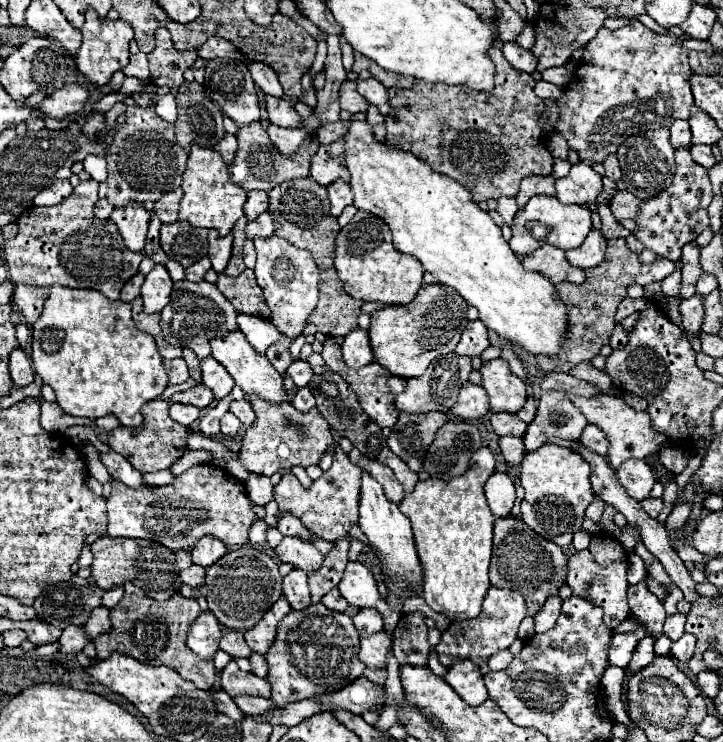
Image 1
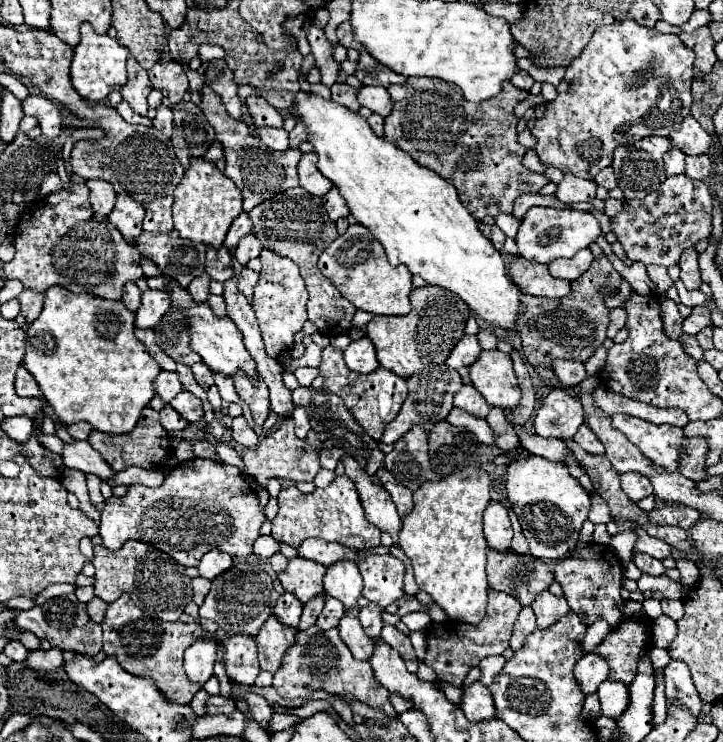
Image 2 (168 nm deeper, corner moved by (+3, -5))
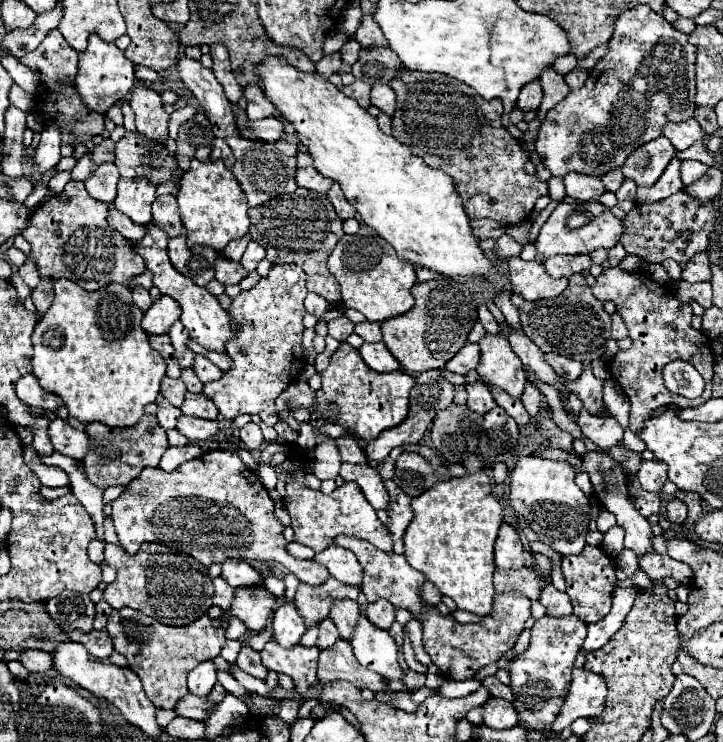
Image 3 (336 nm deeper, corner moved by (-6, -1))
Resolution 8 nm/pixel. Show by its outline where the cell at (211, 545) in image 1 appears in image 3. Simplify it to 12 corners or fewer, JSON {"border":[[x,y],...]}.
{"border":[[240,559],[222,563],[232,587],[264,587],[262,575]]}

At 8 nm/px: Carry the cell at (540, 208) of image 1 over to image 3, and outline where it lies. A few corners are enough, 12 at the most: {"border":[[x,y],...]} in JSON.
{"border":[[558,203],[538,233],[536,261],[612,249],[624,223],[600,203]]}

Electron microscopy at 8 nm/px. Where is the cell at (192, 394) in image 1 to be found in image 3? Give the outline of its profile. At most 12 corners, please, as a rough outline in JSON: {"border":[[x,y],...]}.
{"border":[[186,393],[182,415],[218,419],[216,405],[200,395]]}

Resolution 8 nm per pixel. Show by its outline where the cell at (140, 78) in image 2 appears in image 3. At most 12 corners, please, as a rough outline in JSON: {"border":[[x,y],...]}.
{"border":[[132,91],[138,133],[166,145],[170,115],[158,91]]}

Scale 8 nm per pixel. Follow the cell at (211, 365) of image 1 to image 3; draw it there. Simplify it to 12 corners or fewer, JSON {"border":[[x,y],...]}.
{"border":[[194,357],[192,369],[202,383],[222,377],[212,361]]}

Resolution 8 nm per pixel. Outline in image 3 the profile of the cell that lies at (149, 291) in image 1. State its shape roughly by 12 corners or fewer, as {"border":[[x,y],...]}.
{"border":[[160,297],[144,313],[148,335],[168,333],[180,319],[180,305]]}

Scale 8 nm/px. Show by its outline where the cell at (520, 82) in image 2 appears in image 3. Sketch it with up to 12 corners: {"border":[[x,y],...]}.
{"border":[[540,81],[528,83],[516,101],[524,113],[542,101]]}

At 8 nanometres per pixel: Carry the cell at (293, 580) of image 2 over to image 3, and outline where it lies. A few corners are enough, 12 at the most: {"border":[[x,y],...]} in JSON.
{"border":[[334,577],[326,585],[300,585],[298,611],[320,625],[336,599],[356,599],[358,587]]}

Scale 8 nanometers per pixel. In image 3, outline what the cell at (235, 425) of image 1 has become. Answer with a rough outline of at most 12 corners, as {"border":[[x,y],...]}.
{"border":[[182,415],[176,429],[190,441],[206,441],[218,433],[218,421]]}

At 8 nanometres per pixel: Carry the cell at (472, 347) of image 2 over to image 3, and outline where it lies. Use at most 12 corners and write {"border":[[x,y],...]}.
{"border":[[466,343],[446,369],[458,375],[478,367],[478,345]]}

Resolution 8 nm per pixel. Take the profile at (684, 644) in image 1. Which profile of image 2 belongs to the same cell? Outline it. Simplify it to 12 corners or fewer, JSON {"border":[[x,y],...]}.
{"border":[[683,661],[665,667],[667,701],[701,713],[701,697]]}

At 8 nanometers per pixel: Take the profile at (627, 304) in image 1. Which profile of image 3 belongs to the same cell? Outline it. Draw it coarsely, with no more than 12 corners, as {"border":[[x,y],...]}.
{"border":[[612,315],[612,339],[628,337],[622,317]]}

